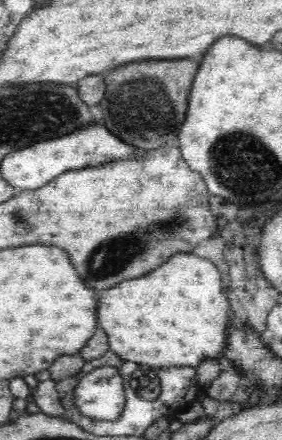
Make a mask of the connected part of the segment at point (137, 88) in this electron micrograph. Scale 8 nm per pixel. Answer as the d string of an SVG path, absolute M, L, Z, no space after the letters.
M191 58L177 61L151 59L141 63L129 63L109 71L105 75L107 95L99 102L107 129L121 141L144 150L157 149L175 139L180 135L179 129L185 121L191 85L199 67L200 62L195 63Z

